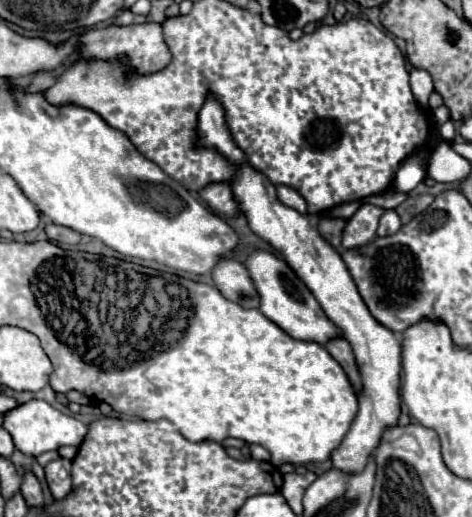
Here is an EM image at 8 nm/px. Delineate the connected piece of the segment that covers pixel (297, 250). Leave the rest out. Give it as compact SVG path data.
M208 95L204 107L200 109L198 137L200 137L198 139L200 145L214 147L222 155L230 157L234 165L240 165L238 173L228 183L232 185L232 191L240 203L244 217L250 223L250 229L282 253L286 263L294 269L294 273L298 273L298 277L302 277L304 285L314 293L326 317L340 329L342 337L352 345L354 359L360 371L360 383L362 383L362 391L358 395L360 409L344 441L332 453L332 463L334 463L334 469L342 473L360 473L366 467L370 455L376 451L382 439L382 433L388 427L398 425L402 399L400 399L400 343L396 339L396 333L386 329L382 323L378 323L368 311L340 253L336 253L336 249L330 247L320 237L318 233L320 217L308 215L308 213L302 215L296 209L282 205L276 197L274 185L270 185L270 181L266 181L262 173L244 165L244 153L234 145L230 131L226 129L222 105L218 105L218 101L214 101L212 95Z

